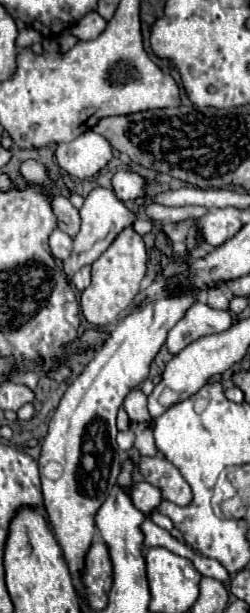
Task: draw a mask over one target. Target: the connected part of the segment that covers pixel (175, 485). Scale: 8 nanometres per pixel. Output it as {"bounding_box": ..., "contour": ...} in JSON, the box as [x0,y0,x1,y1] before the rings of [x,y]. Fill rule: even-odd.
{"bounding_box":[137,456,193,506],"contour":[[[141,456],[137,468],[149,484],[161,490],[163,500],[175,502],[179,506],[187,506],[193,500],[191,488],[181,476],[181,472],[163,456],[155,456],[155,458]]]}

